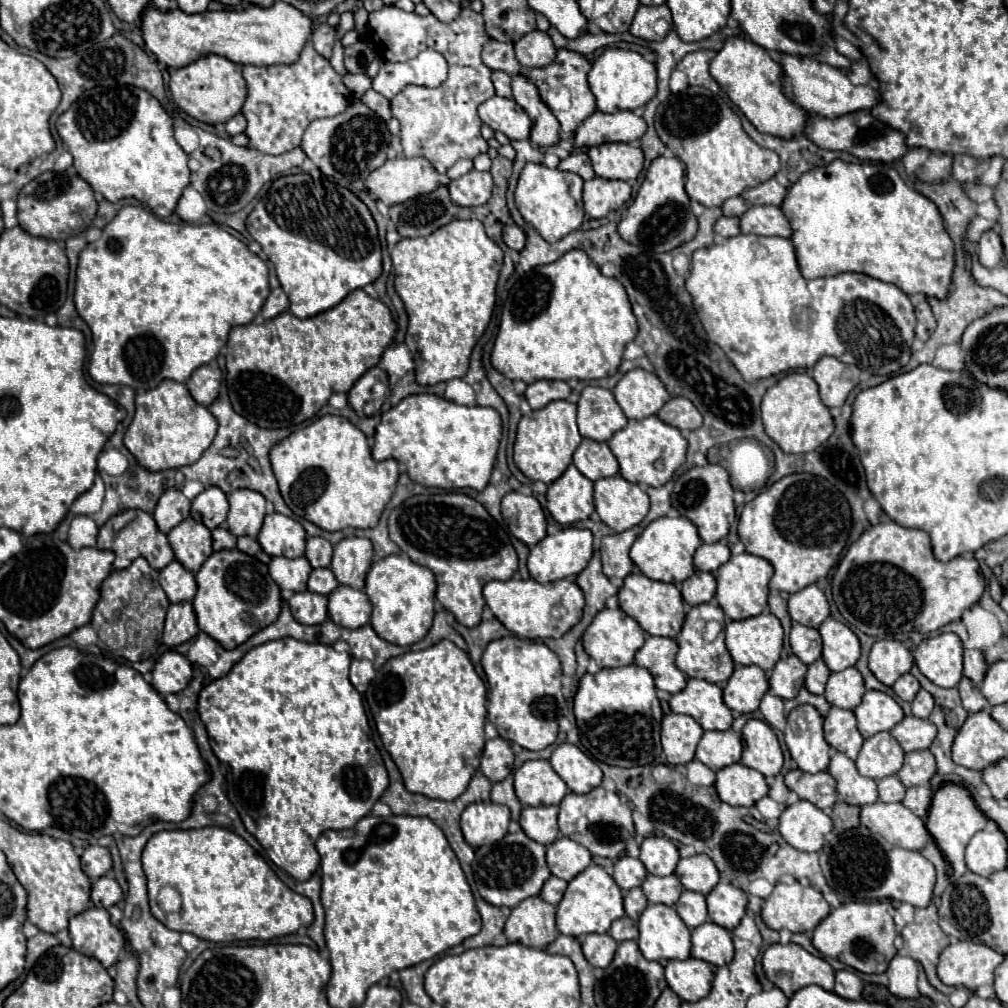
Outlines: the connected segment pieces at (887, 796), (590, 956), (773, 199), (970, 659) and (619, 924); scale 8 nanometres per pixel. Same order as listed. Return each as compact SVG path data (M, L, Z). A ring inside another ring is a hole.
M892 775L892 777L884 777L884 779L878 781L878 791L880 791L882 801L892 803L892 801L902 801L904 799L906 787L902 785L902 781L896 775Z
M590 933L584 937L582 941L582 951L584 951L584 957L590 965L594 967L608 967L610 961L614 959L614 953L616 953L616 947L618 943L608 935L598 935L598 933Z
M770 179L766 183L760 183L758 187L744 191L742 197L750 203L750 205L780 205L786 197L788 187L780 185L776 179Z
M964 649L964 677L974 681L976 685L980 685L986 675L986 669L988 669L988 663L986 663L982 651Z
M622 917L618 921L612 923L610 931L608 931L616 941L626 941L626 939L638 939L638 927L630 917Z

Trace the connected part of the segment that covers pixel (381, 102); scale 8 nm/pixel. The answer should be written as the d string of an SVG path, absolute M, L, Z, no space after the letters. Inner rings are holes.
M368 89L368 91L360 97L360 101L362 101L364 105L368 105L374 113L378 113L386 123L392 119L392 113L390 113L390 101L388 101L386 97L382 97L380 93L376 93L374 89Z

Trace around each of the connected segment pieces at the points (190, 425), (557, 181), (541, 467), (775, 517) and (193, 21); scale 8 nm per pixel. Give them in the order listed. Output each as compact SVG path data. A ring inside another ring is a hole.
M166 379L156 389L136 395L136 415L124 435L124 445L148 471L178 469L196 463L214 441L216 431L216 417L192 399L186 385Z
M528 163L518 179L516 187L516 207L522 213L524 221L534 225L534 229L548 241L556 243L564 235L580 229L584 221L584 205L582 205L582 185L584 179L576 173L566 173L560 169L548 169L544 165Z
M552 401L544 409L532 411L518 423L518 435L514 443L514 463L530 481L554 483L572 463L572 455L582 437L576 425L576 405L568 401Z
M794 473L766 487L746 503L738 521L738 535L746 551L774 565L770 589L782 593L798 593L826 577L838 563L850 529L852 513L844 493L824 477L810 473Z
M276 1L270 7L248 5L242 11L204 11L186 15L180 9L162 13L148 7L142 17L144 49L166 67L186 67L204 55L222 55L240 65L290 65L312 35L312 19L296 7Z

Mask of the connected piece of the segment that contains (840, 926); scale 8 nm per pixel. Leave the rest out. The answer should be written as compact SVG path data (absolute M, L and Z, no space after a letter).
M888 901L844 903L832 909L832 913L814 929L812 943L824 957L838 959L860 973L884 973L896 955L894 941L898 934L892 915L894 907Z

